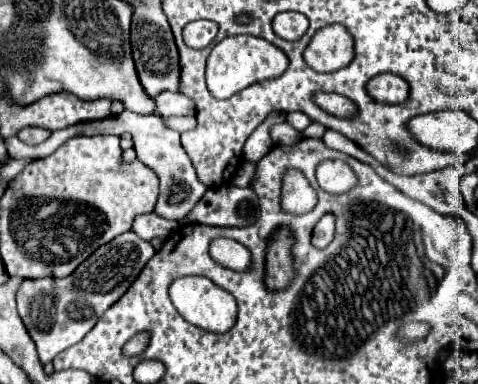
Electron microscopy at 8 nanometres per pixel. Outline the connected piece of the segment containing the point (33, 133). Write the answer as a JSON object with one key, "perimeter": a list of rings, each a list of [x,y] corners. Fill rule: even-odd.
{"perimeter":[[[24,128],[22,132],[18,132],[18,138],[30,146],[36,146],[36,144],[42,144],[46,138],[50,136],[48,130],[44,128]]]}

